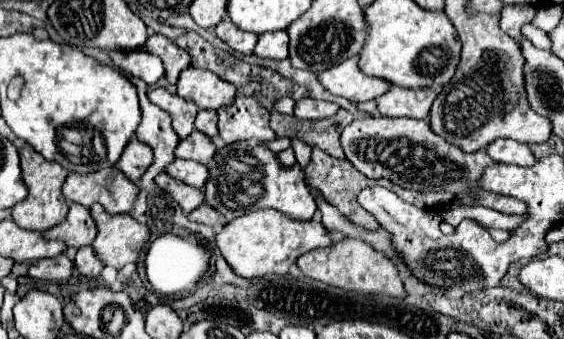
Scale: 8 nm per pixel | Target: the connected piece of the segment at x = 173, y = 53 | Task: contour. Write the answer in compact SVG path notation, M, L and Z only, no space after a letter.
M152 34L146 40L144 50L148 50L150 54L156 54L162 60L164 70L166 70L164 76L166 76L168 84L176 84L180 70L184 70L186 66L190 66L190 56L182 48L178 48L172 40L168 40L166 36Z

